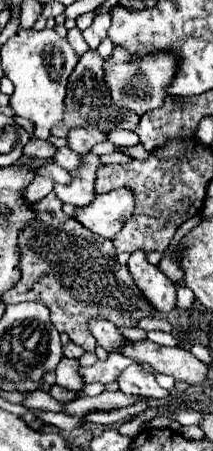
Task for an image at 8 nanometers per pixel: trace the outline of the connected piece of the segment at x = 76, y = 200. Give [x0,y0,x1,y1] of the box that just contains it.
[54,153,100,207]

